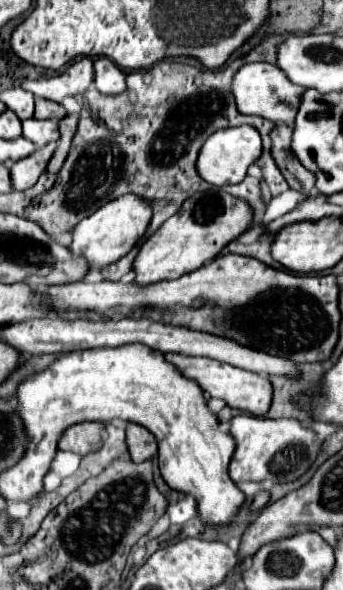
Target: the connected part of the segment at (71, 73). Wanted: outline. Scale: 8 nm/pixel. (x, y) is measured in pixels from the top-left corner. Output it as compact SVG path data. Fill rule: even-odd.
M84 57L78 63L66 67L66 71L56 77L24 81L22 89L30 91L34 97L62 103L62 99L68 95L84 93L92 85L92 81L94 81L94 61L90 57Z

